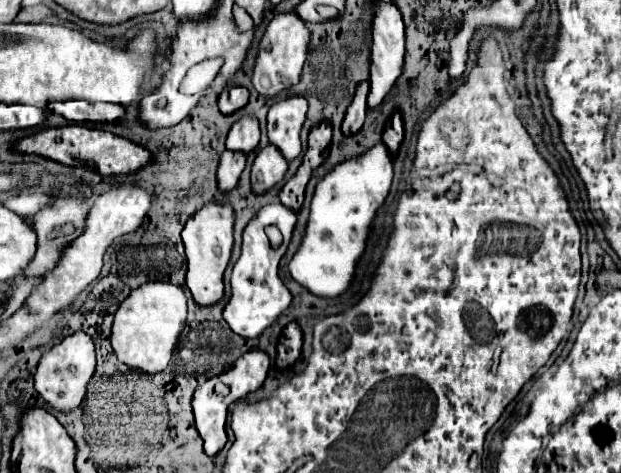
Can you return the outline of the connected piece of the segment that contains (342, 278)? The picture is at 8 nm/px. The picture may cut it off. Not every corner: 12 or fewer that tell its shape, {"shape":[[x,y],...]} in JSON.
{"shape":[[387,147],[317,185],[291,277],[343,295],[393,179]]}

